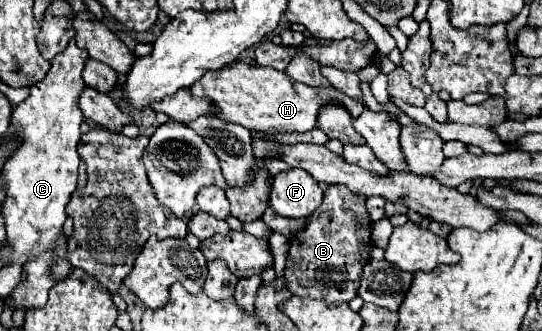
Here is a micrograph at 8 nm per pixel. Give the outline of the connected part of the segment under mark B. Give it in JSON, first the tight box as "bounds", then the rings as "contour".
{"bounds":[285,184,371,304],"contour":[[[341,184],[327,188],[321,208],[317,208],[317,212],[307,218],[307,226],[291,238],[285,278],[295,296],[321,298],[331,304],[349,302],[357,296],[361,270],[371,252],[371,218],[365,200],[365,196],[357,196]]]}

